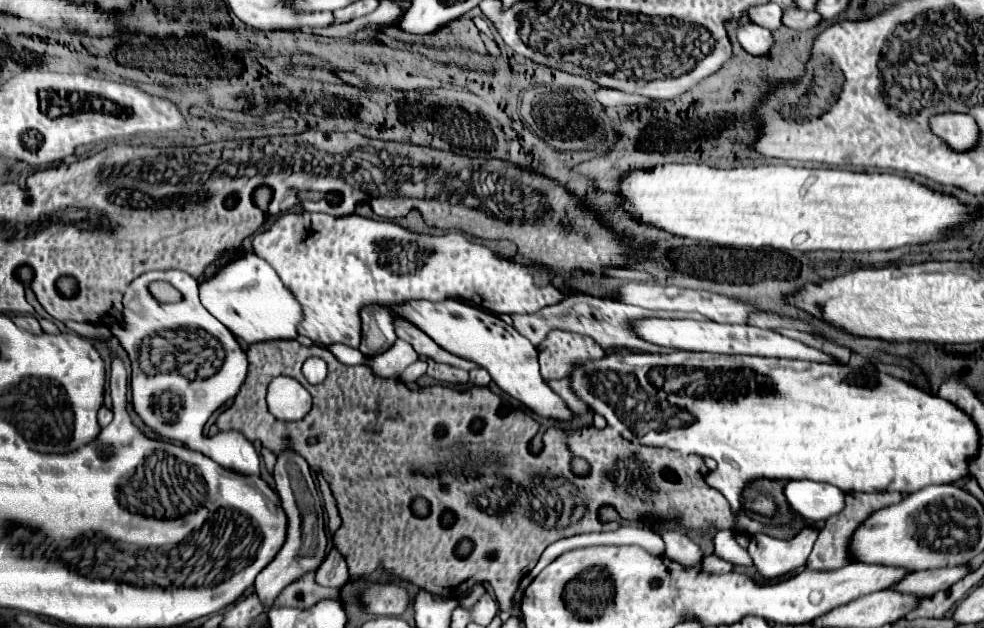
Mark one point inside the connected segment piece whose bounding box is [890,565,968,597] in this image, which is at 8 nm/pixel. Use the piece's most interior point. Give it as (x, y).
(922, 583)

